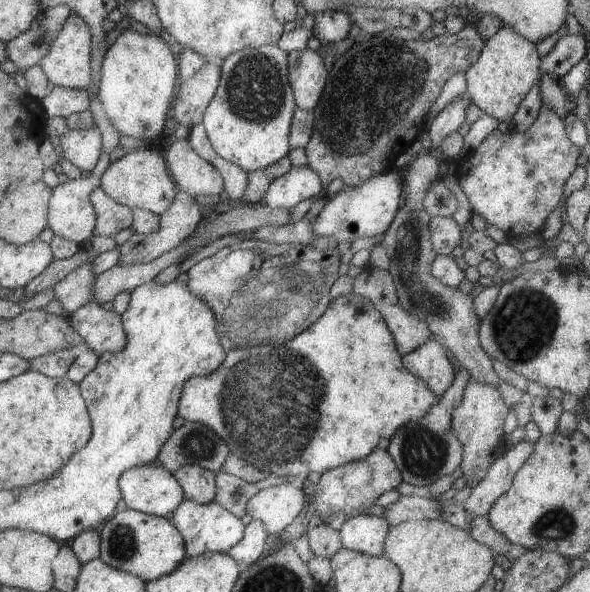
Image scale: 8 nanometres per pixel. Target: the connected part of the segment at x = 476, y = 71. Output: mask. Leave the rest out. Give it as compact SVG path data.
M502 26L484 42L478 60L465 71L466 93L471 103L484 114L494 117L498 122L509 124L520 101L538 79L538 67L540 59L532 41L524 39L510 27Z

